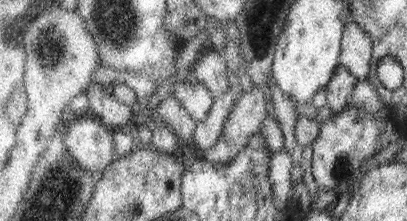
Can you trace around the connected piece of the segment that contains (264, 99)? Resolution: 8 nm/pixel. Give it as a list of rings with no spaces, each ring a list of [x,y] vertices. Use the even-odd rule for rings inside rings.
[[[260,84],[257,89],[252,87],[249,93],[242,94],[224,125],[222,137],[214,147],[204,151],[204,158],[213,164],[232,162],[240,150],[248,146],[248,139],[256,133],[261,133],[264,120],[269,116],[268,101],[269,87],[265,87],[264,84]]]

